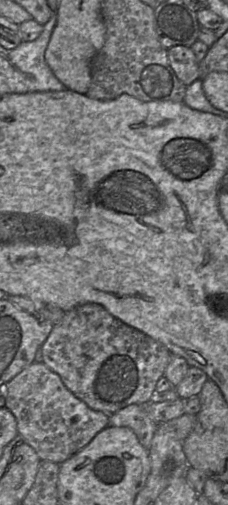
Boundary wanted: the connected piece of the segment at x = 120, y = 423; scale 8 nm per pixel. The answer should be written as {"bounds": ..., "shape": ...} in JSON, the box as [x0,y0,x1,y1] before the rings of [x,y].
{"bounds":[109,404,159,450],"shape":[[[132,404],[111,414],[109,425],[132,429],[141,445],[149,450],[159,424],[149,418],[146,412],[146,404]]]}

